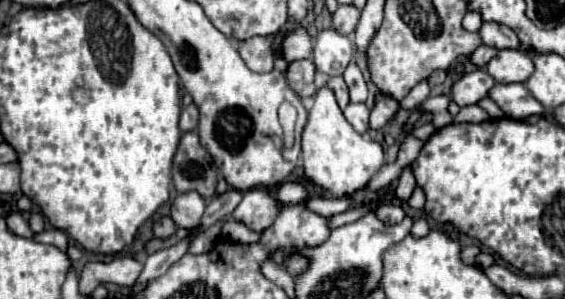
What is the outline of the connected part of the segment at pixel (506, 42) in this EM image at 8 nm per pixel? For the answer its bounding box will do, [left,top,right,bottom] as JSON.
[478,22,518,50]

